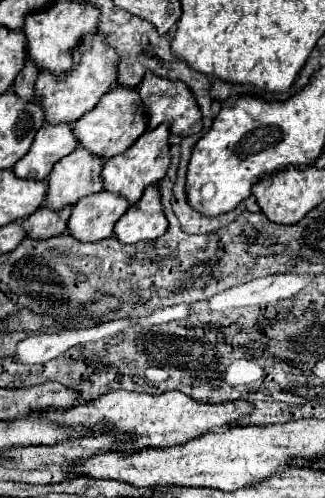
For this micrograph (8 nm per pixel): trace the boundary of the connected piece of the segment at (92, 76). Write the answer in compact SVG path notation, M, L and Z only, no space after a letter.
M98 33L86 35L74 51L74 71L68 71L62 77L56 77L48 71L40 71L34 87L34 95L38 105L44 109L44 121L50 125L74 123L84 113L94 109L100 97L116 85L116 53L112 47L104 45L104 39Z

